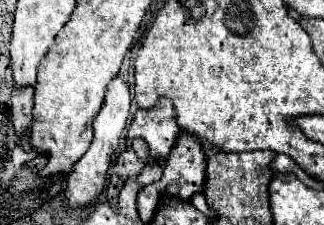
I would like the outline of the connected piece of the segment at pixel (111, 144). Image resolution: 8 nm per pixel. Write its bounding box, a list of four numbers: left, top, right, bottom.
[67,75,131,207]

